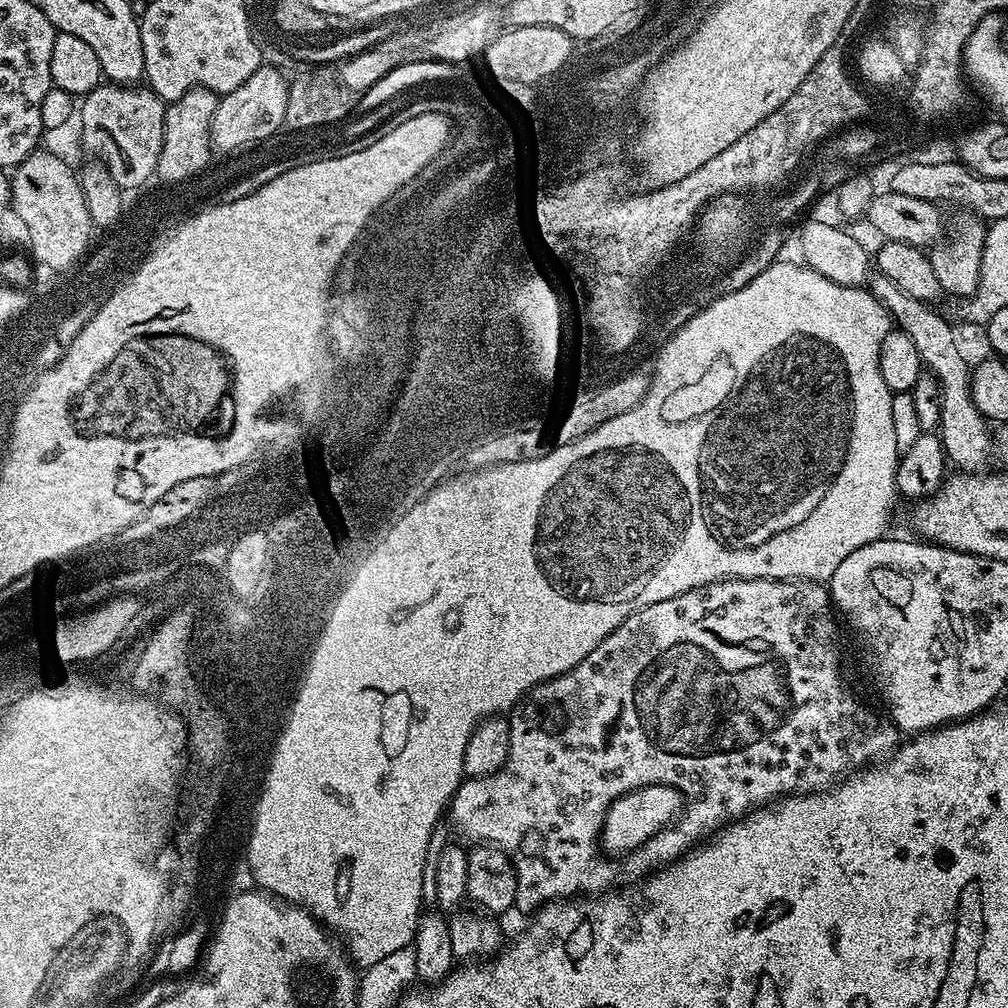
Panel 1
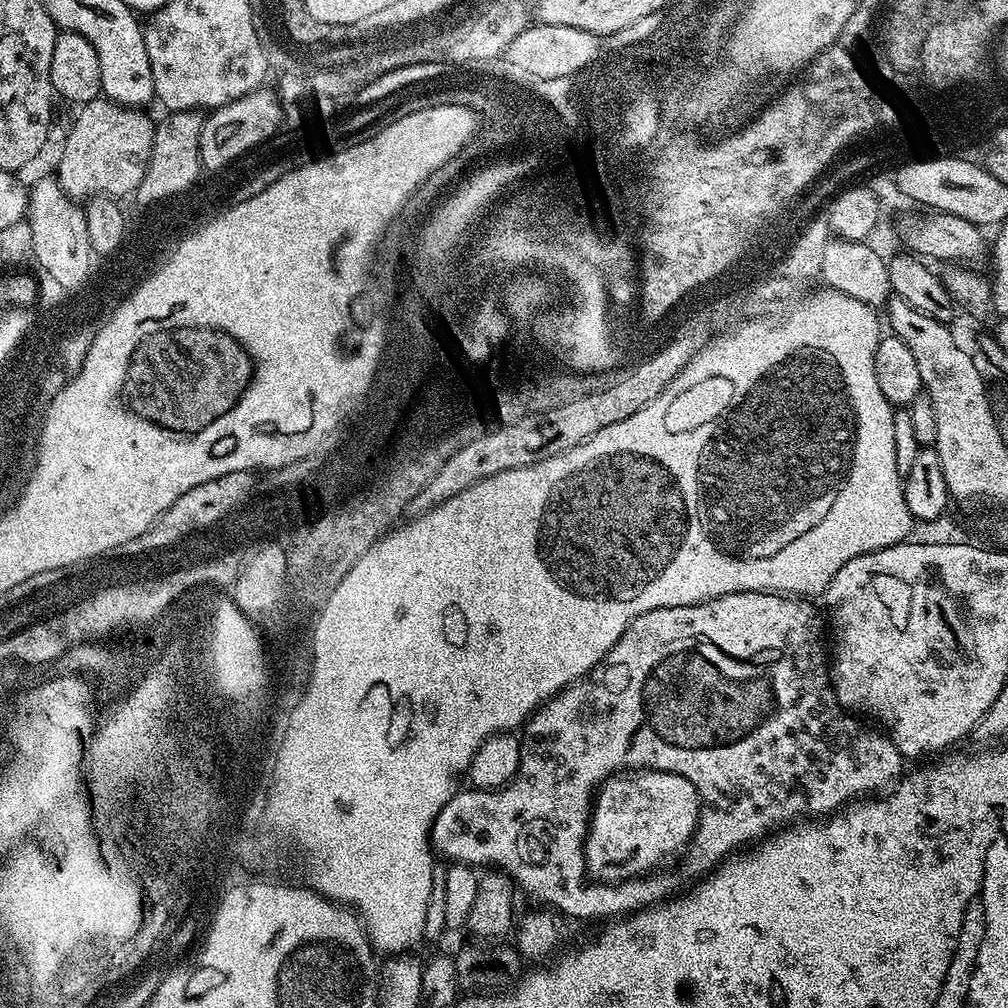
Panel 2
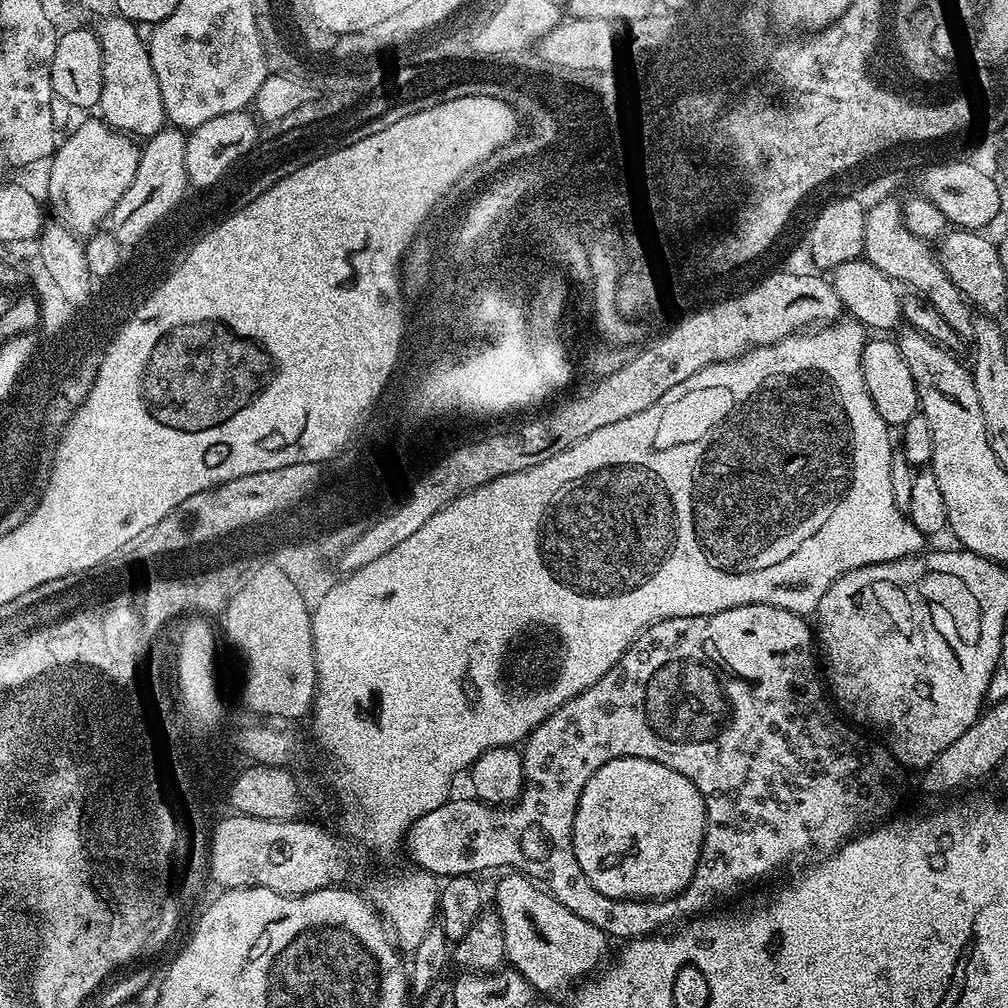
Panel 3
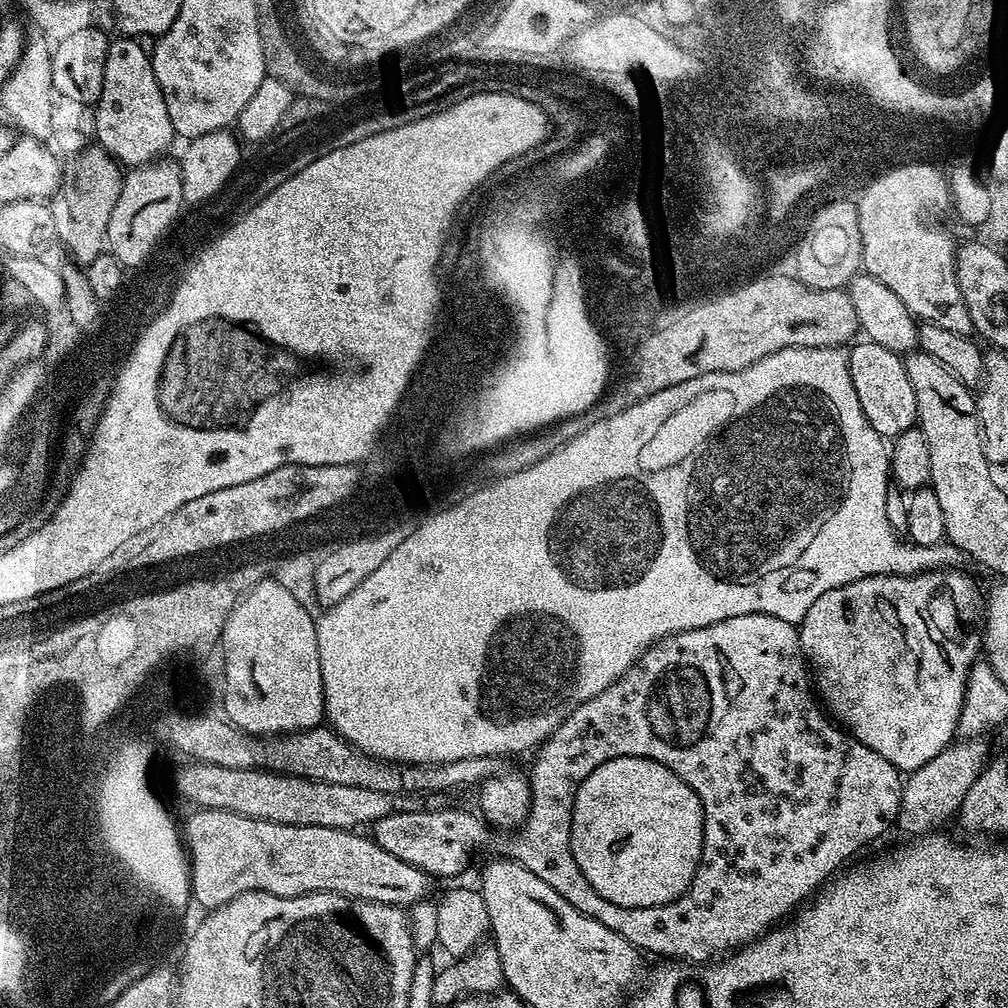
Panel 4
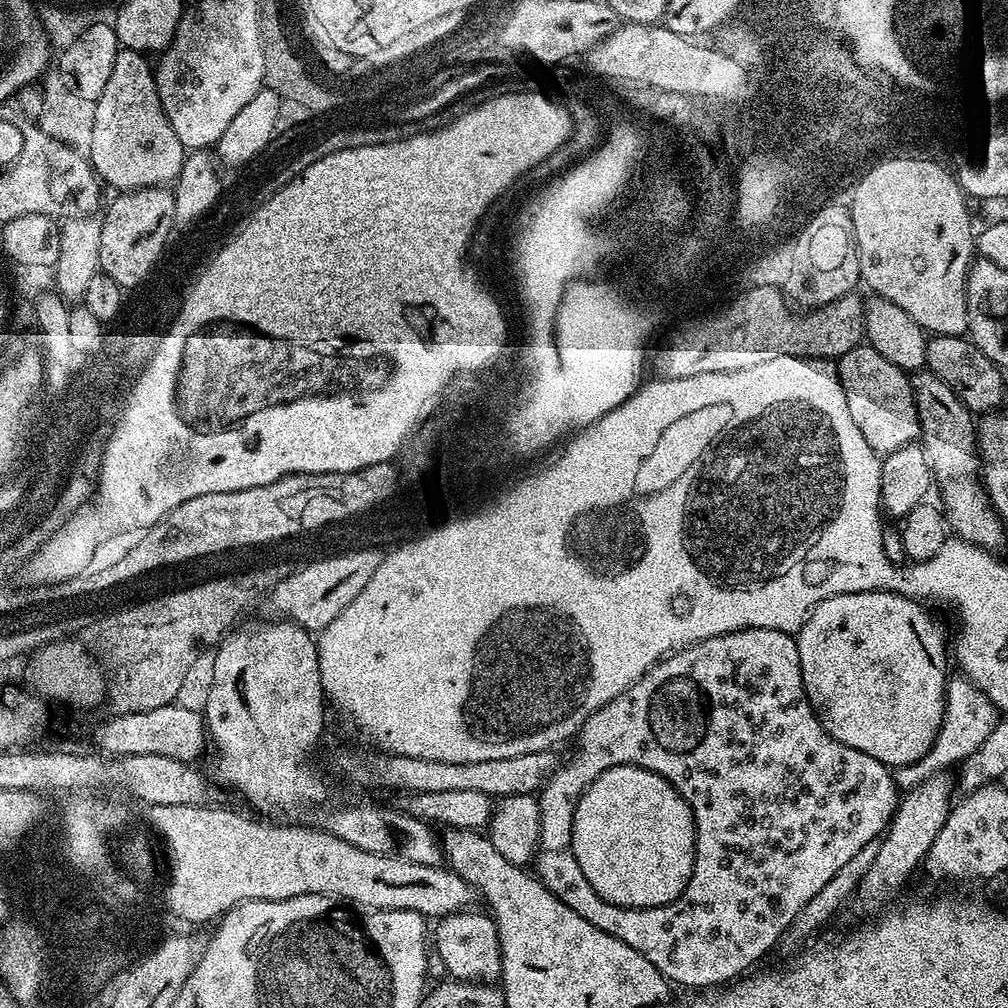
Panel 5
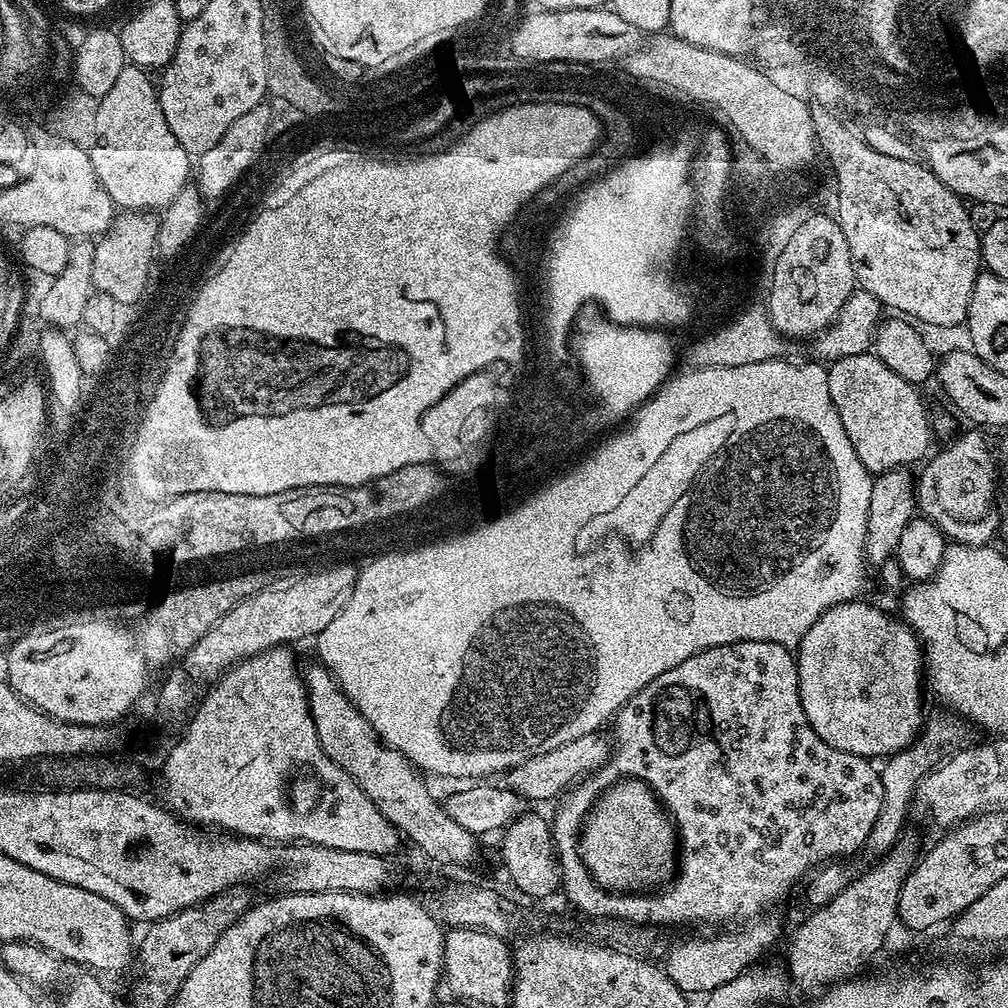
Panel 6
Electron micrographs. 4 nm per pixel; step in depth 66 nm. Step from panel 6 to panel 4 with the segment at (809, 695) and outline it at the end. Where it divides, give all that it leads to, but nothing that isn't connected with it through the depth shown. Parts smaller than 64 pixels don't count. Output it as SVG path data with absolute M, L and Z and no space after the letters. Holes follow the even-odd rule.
M949 566L930 572L918 572L915 576L871 576L858 582L850 582L846 586L838 586L834 590L826 590L826 594L822 594L822 598L816 599L814 606L806 610L798 625L800 645L823 707L843 725L849 736L862 742L862 746L870 746L874 754L882 754L882 758L886 758L886 762L893 764L902 774L926 766L930 758L934 758L943 748L953 743L957 735L959 714L963 708L964 692L967 690L968 675L972 664L982 652L982 621L986 616L982 588L980 592L979 586L958 569L959 567Z

